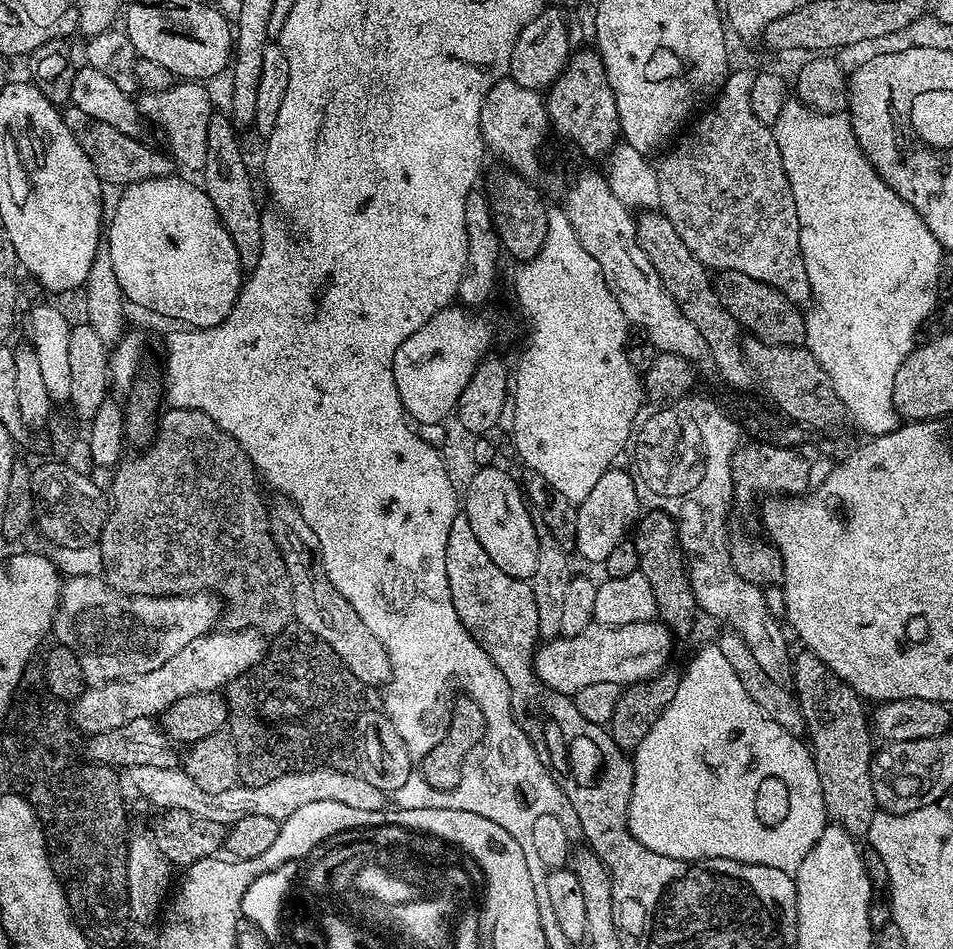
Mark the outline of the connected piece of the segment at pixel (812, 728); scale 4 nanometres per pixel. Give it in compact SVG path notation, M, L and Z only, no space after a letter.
M800 650L800 653L797 656L795 653L794 656L794 695L804 715L806 736L810 741L810 756L816 762L816 783L822 786L827 815L852 837L867 837L869 830L877 823L876 788L872 785L874 736L870 731L870 720L866 712L864 716L863 706L865 705L861 697L857 696L850 685L842 682L838 674L834 674L834 670L830 670L830 666L822 662L822 658L818 658L813 652L807 650Z

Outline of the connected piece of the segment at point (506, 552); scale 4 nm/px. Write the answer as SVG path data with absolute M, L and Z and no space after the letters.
M484 466L472 476L468 489L462 492L462 515L470 522L474 538L482 542L482 550L490 554L494 566L506 570L519 580L531 581L534 566L538 566L540 532L537 521L530 511L530 505L521 485L500 466Z

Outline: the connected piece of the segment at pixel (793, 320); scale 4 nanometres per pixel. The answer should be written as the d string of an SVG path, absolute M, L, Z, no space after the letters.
M738 270L721 271L715 277L714 283L718 302L722 302L722 306L726 306L729 314L751 335L759 336L768 344L803 345L804 318L801 309L796 309L792 305L795 303L783 292L766 282L758 282L754 278L750 278L750 274L742 274Z

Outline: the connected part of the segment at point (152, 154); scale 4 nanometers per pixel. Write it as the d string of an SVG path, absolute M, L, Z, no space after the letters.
M68 106L63 109L62 115L70 134L74 134L74 142L82 146L82 154L90 158L90 166L94 166L97 178L105 185L127 186L137 184L139 180L149 180L151 176L170 176L177 171L177 163L167 151L147 148L140 138L114 130L114 126L98 122L98 118L90 118L90 114L83 110Z

